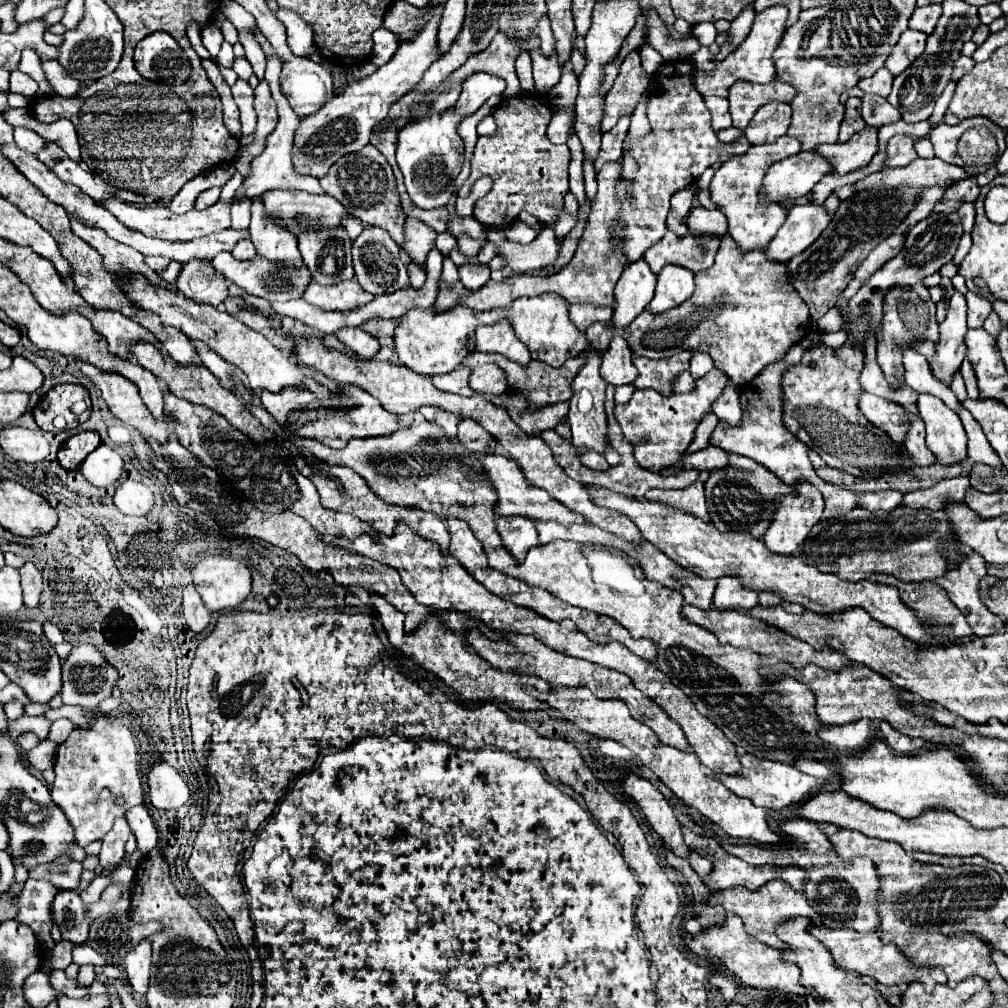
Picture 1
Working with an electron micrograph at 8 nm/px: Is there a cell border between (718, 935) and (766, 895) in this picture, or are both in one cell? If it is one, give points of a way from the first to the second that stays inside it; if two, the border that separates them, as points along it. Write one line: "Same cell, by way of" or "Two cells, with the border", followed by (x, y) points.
Two cells, with the border (726, 912), (738, 914), (743, 921), (745, 930), (755, 936), (757, 940), (769, 946), (785, 950)

